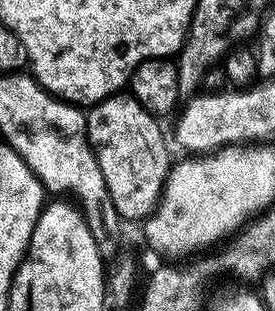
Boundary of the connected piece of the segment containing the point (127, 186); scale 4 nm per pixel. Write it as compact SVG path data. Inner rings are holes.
M131 94L109 96L94 105L86 117L86 132L120 219L142 221L151 216L169 174L171 159L161 139L160 121Z

